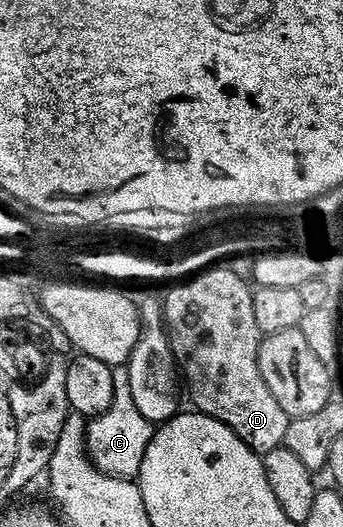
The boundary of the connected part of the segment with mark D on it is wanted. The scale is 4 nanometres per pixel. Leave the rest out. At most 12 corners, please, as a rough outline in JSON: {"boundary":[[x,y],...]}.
{"boundary":[[211,266],[167,292],[194,411],[257,453],[288,416],[259,369],[253,288]]}

